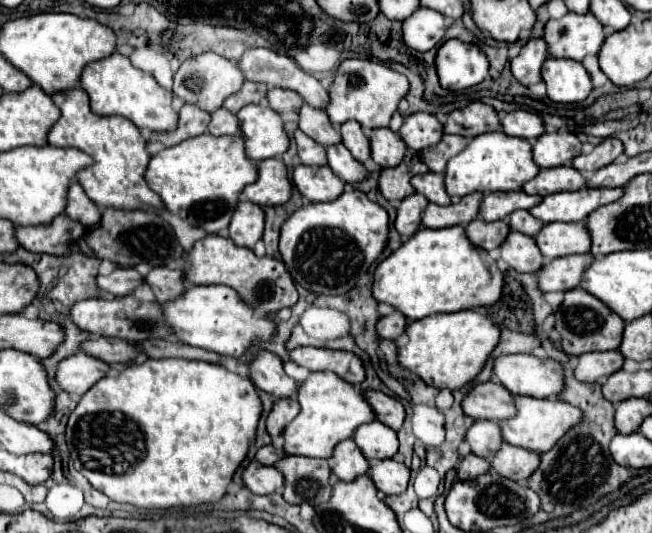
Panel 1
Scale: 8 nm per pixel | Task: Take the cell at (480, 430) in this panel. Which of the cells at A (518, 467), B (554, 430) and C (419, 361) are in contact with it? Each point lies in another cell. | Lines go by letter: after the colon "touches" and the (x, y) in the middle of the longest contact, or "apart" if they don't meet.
A: touches (497, 451)
B: touches (501, 432)
C: apart

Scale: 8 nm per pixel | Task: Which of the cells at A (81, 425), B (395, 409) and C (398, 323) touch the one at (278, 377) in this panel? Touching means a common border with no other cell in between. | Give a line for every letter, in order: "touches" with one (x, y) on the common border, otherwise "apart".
A: touches (253, 383)
B: apart
C: apart

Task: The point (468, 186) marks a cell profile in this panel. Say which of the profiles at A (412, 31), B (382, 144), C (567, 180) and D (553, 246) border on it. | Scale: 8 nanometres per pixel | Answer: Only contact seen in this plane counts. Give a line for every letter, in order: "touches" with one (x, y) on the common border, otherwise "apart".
A: apart
B: apart
C: touches (530, 179)
D: apart

